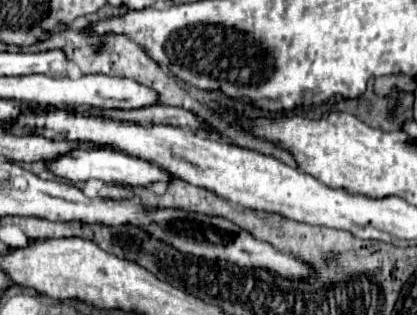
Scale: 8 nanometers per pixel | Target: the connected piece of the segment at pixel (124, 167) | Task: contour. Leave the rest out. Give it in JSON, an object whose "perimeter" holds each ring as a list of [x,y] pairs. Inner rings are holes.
{"perimeter":[[[78,148],[54,162],[48,162],[50,170],[60,176],[66,178],[70,182],[78,182],[78,180],[102,180],[102,182],[118,182],[118,184],[128,184],[128,186],[148,186],[154,182],[172,182],[174,176],[170,172],[166,172],[164,168],[148,162],[148,160],[140,160],[136,156],[128,156],[124,152],[116,152],[110,148],[102,148],[102,150],[92,150],[92,148]]]}

